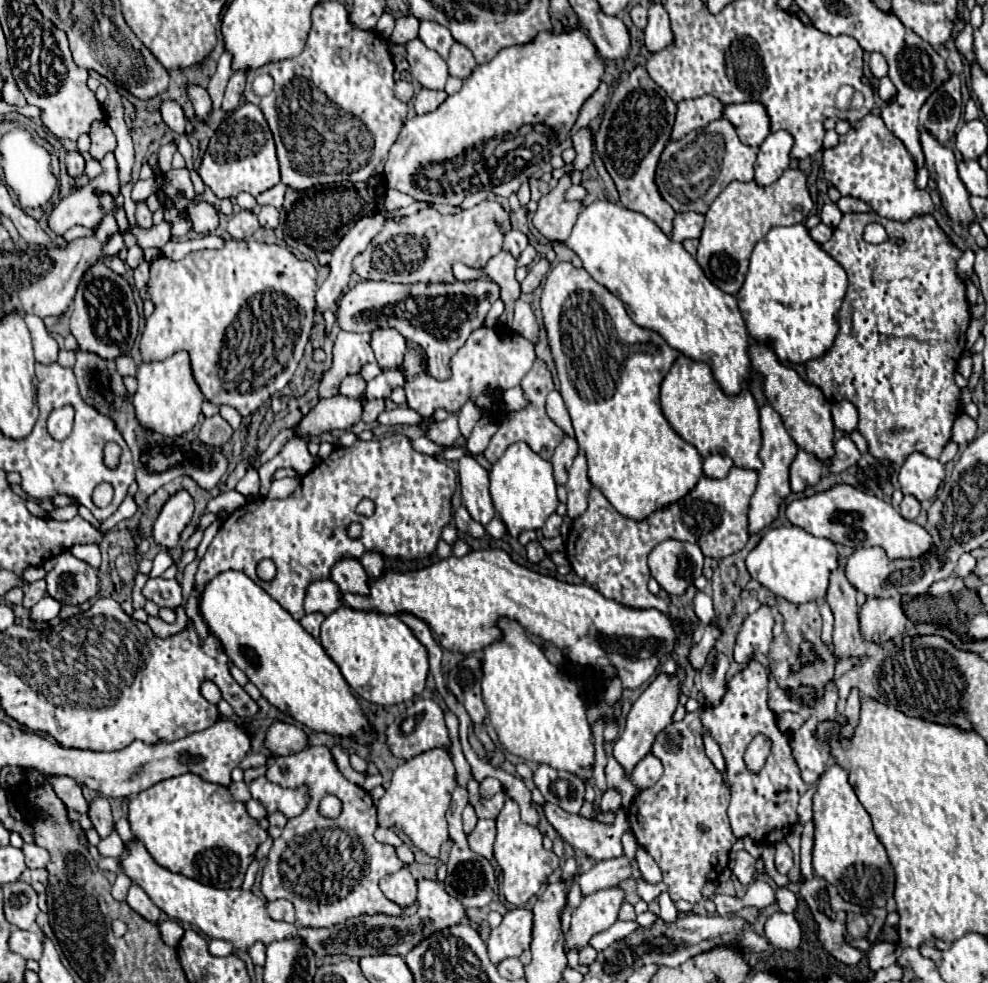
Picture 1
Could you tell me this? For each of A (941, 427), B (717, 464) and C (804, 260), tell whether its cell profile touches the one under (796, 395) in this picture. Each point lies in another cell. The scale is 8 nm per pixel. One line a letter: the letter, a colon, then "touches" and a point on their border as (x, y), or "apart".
A: touches (820, 390)
B: apart
C: touches (773, 351)

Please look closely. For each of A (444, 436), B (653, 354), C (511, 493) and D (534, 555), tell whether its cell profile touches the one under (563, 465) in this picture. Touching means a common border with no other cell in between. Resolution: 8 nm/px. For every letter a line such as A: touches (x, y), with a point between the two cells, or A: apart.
A: apart
B: touches (577, 444)
C: touches (552, 473)
D: apart

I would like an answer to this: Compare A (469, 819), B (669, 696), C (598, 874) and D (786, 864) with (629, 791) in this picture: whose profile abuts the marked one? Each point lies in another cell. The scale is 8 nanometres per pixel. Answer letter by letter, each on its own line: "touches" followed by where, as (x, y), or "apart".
A: apart
B: touches (620, 763)
C: apart
D: apart

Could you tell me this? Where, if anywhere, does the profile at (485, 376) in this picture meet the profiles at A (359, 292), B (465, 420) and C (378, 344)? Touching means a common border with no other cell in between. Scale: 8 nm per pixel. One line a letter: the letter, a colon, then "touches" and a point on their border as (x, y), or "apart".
A: touches (450, 360)
B: touches (465, 403)
C: touches (404, 353)

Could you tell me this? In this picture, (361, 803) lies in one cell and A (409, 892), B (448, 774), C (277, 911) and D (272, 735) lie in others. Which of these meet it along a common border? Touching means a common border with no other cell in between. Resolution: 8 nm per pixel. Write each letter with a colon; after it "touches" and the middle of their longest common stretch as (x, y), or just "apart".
A: touches (384, 893)
B: touches (376, 815)
C: touches (287, 901)
D: touches (294, 753)

